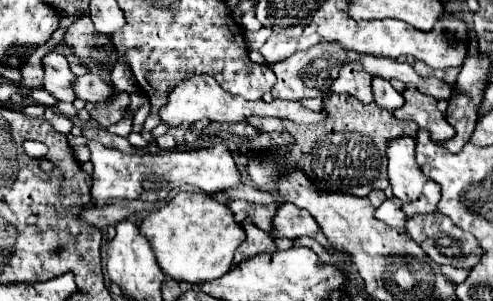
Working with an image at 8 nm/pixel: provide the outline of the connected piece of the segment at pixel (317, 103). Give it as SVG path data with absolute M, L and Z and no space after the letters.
M328 91L328 93L324 93L324 95L320 95L320 97L314 98L306 98L300 101L301 105L304 107L308 107L308 109L312 109L312 111L320 111L320 109L324 109L324 99L328 99L332 93Z

